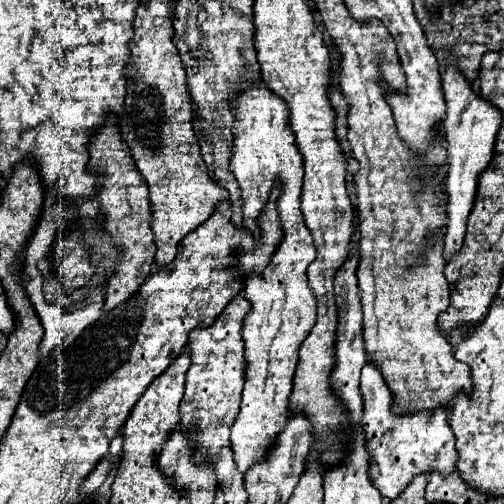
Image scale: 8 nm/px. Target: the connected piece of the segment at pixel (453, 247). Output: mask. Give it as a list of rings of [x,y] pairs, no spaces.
[[[456,56],[444,60],[446,70],[442,74],[442,92],[446,100],[446,120],[444,120],[444,134],[446,134],[446,150],[448,150],[448,176],[446,176],[446,194],[448,194],[448,220],[446,220],[446,234],[444,234],[444,260],[450,262],[460,246],[464,244],[466,234],[466,220],[472,210],[478,178],[488,168],[494,158],[494,144],[502,124],[502,112],[490,100],[484,100],[476,94],[470,82],[456,66]]]

